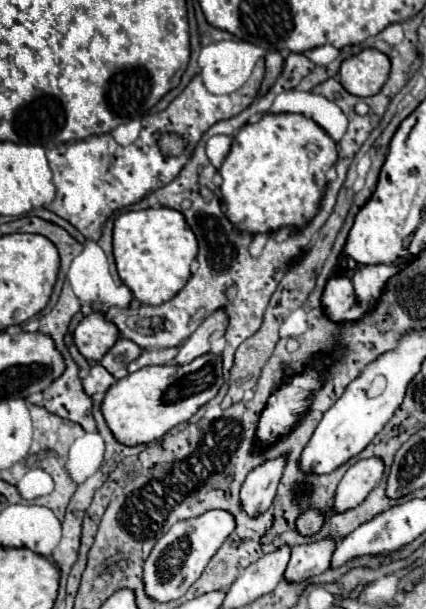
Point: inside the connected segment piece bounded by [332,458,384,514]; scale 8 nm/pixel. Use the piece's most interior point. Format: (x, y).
(358, 482)

